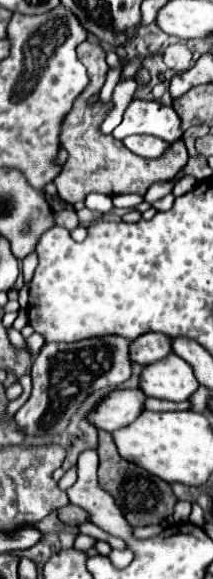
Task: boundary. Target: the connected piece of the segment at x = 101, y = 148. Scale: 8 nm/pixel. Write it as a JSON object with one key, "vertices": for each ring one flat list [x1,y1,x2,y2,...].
{"vertices":[[83,42,79,46,79,50,81,50,81,62,85,64,87,74,89,74,89,84,81,92,81,96,75,100,71,112,61,122,59,146,69,152,69,158,67,158,65,166,61,168,59,176,53,180,57,186,57,194,71,204,85,200,85,196,89,192,101,192,107,196,117,196,117,194,145,196,145,192,151,184,171,180,187,164,187,160,189,160,187,148,183,142,175,142,161,158,147,160,147,158,141,158,141,156,129,152,123,146,123,142,115,140,113,136,101,134,99,124,103,122,103,118,109,110,101,102,95,106,87,106,87,98,101,90,101,86,105,84,105,76,109,72,109,66,105,62,105,52,99,44]]}

